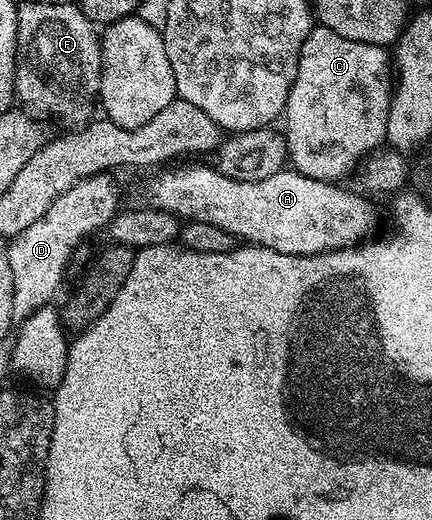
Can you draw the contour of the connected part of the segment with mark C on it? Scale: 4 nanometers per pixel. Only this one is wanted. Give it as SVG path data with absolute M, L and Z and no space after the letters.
M314 27L302 44L298 73L287 95L283 112L288 164L311 179L337 183L342 180L340 177L348 178L369 154L386 144L394 80L391 53L386 46L348 41L343 35L335 35L335 31Z

